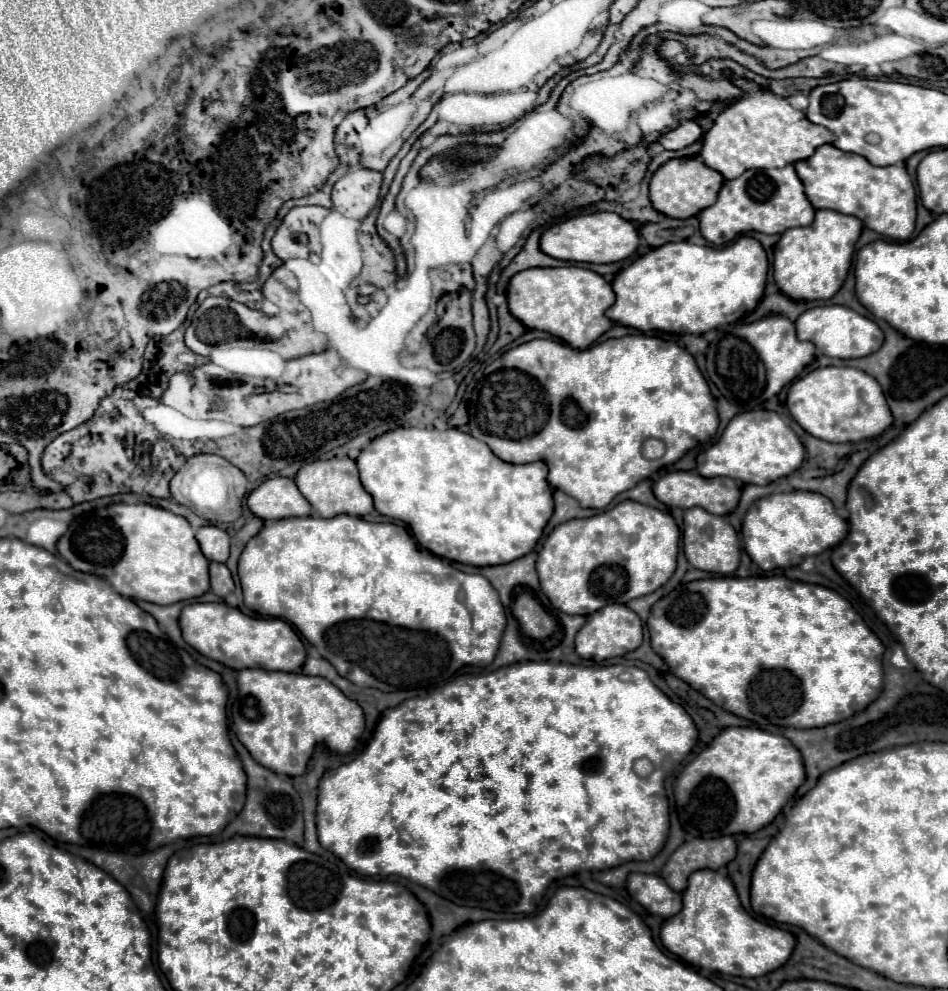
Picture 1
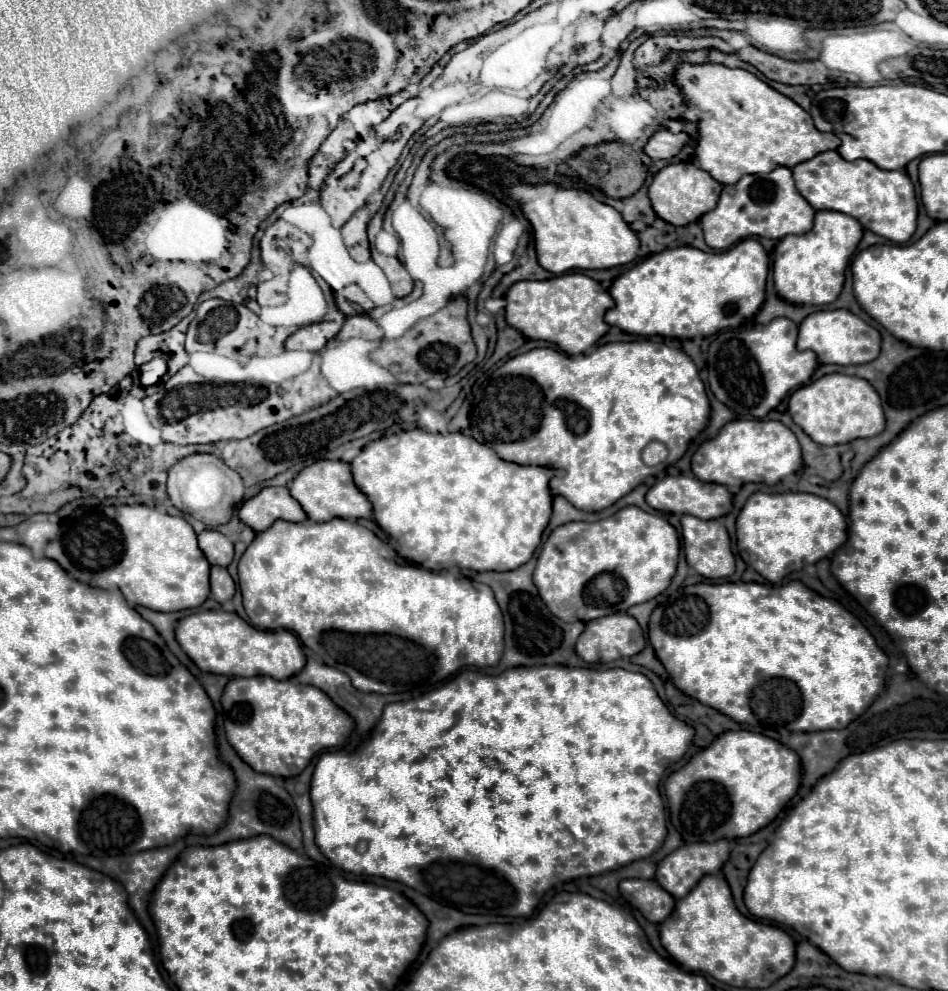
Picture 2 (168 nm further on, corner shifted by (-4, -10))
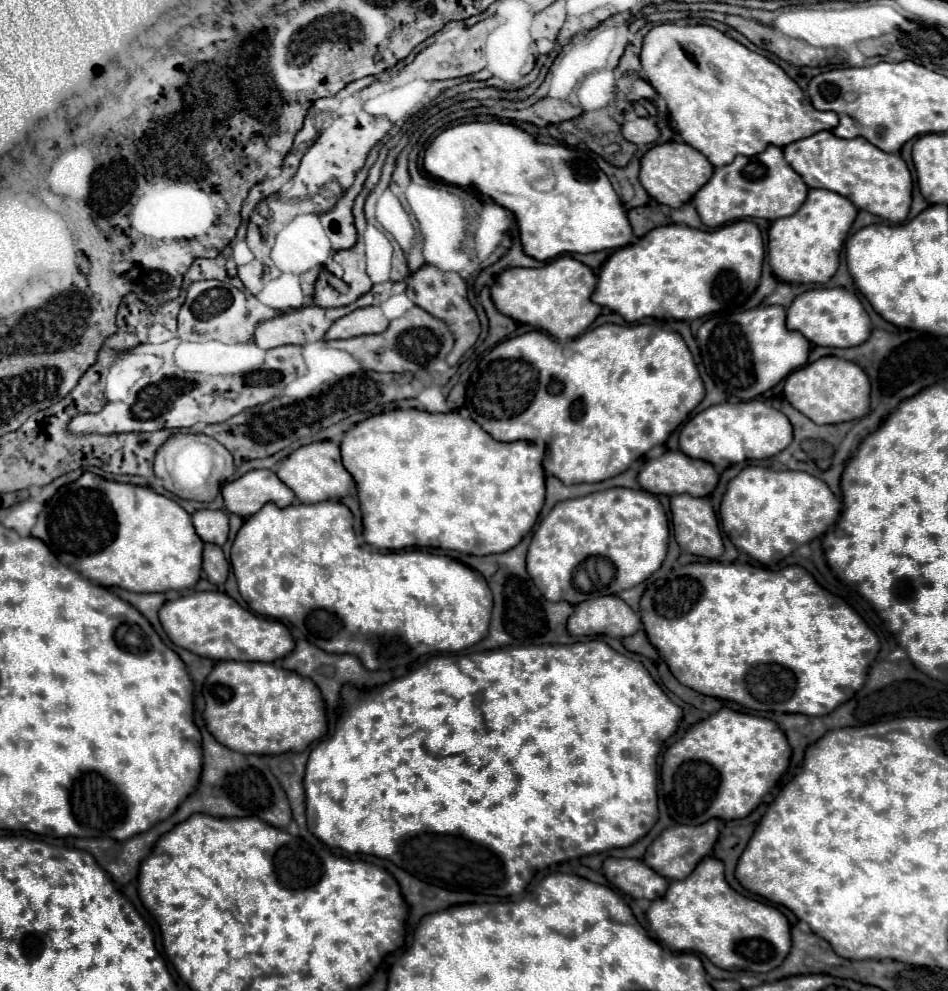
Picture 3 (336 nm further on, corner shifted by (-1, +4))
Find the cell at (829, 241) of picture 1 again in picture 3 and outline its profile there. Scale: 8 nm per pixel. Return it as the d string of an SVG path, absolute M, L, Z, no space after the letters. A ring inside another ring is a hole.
M809 190L805 204L787 218L779 218L769 228L769 266L783 282L825 284L837 272L839 252L857 216L857 208L831 190Z

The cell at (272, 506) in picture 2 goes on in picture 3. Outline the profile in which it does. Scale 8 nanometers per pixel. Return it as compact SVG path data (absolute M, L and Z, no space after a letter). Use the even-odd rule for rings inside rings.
M253 470L245 476L227 482L223 486L223 498L229 512L243 518L253 516L267 502L279 504L279 508L291 506L295 494L287 488L273 470Z

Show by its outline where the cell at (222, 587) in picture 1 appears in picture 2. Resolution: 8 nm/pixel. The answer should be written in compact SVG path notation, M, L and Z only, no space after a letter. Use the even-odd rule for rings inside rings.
M212 566L212 570L210 570L210 588L212 588L212 598L216 602L232 600L234 592L236 592L232 576L222 566Z

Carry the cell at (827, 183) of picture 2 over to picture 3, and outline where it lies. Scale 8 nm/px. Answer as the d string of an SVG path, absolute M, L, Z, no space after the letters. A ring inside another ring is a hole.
M827 130L785 146L783 154L809 188L837 192L849 198L859 210L867 210L893 224L903 222L909 214L913 178L899 154L887 154L863 138L843 140Z

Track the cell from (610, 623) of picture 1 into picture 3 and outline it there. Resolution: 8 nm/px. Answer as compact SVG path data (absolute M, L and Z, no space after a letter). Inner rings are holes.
M599 596L575 606L567 622L571 636L611 636L627 638L641 628L639 616L617 596Z

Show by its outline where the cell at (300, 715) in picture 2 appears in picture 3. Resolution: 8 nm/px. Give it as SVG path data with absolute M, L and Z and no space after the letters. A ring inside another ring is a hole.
M217 662L203 684L205 694L205 724L209 732L227 748L241 754L273 756L285 752L303 752L313 740L327 734L327 716L319 686L311 678L303 678L293 670L269 664Z

